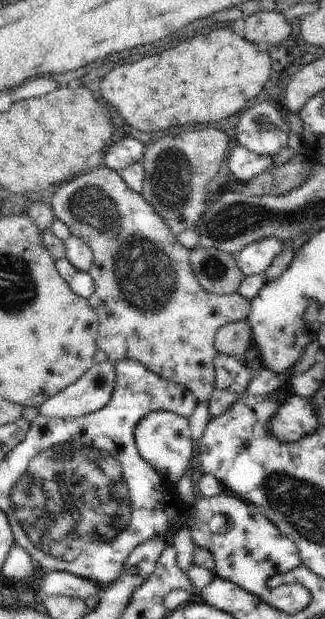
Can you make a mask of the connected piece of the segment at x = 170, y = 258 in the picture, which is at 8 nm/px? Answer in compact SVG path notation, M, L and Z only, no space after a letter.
M105 165L95 167L95 171L91 169L89 173L83 171L81 175L77 175L75 179L71 179L69 183L61 185L61 187L51 195L51 199L47 199L47 205L49 205L51 211L55 213L55 219L57 219L57 221L63 221L63 223L71 229L71 235L83 239L83 241L89 245L89 249L93 251L93 257L95 257L95 259L93 259L93 265L91 265L91 269L89 269L89 275L91 275L93 281L95 281L95 291L93 291L93 295L87 299L87 303L93 307L93 311L95 311L95 315L97 315L97 319L99 319L99 333L97 333L95 345L99 347L99 351L105 351L107 361L111 361L113 365L117 365L117 363L121 363L121 361L125 361L125 359L139 361L139 363L143 363L149 371L159 373L159 377L171 379L171 381L181 383L181 385L185 385L187 389L191 389L191 391L195 393L195 397L197 397L197 403L211 399L211 393L213 393L213 389L215 389L215 385L213 385L213 383L215 383L215 357L219 355L217 349L215 349L215 335L219 333L219 329L223 329L223 325L231 325L231 321L247 321L247 315L249 315L249 311L251 311L251 303L247 303L247 301L245 301L243 297L239 297L237 293L225 295L225 297L205 293L205 291L197 285L195 275L193 275L193 271L191 271L191 265L189 265L191 251L185 249L185 247L179 243L179 239L171 233L171 229L169 229L169 225L167 225L167 219L165 219L163 215L159 215L159 213L153 209L153 205L149 205L149 203L141 197L141 193L129 189L127 183L121 179L121 175L119 175L117 171L113 171L113 169L105 167Z

